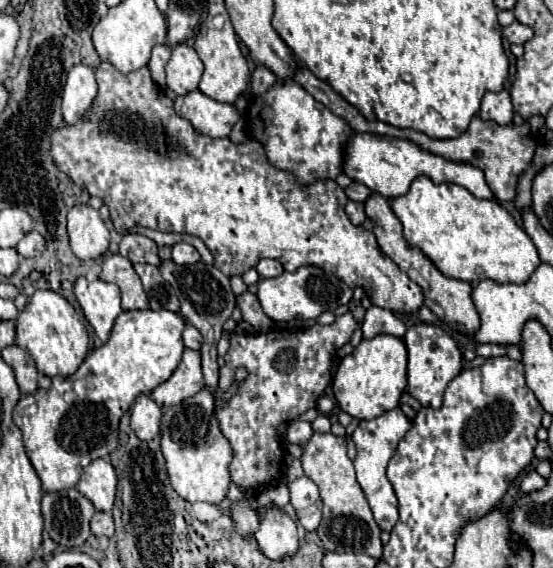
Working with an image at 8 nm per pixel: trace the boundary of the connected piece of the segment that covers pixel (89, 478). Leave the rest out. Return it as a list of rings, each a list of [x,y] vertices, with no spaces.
[[[95,460],[89,464],[81,474],[77,490],[87,496],[97,510],[109,512],[117,494],[117,472],[113,464],[109,460]]]

